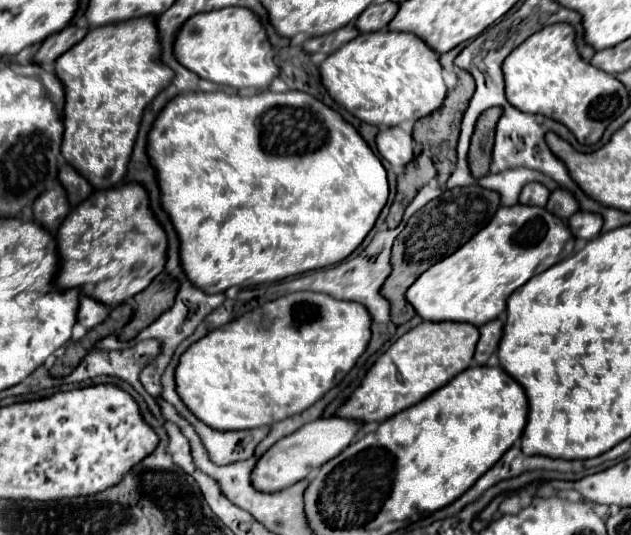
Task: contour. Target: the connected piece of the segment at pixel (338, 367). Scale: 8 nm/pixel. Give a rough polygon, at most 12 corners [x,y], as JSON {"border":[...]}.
{"border":[[295,292],[191,344],[177,394],[215,430],[307,410],[371,338]]}

